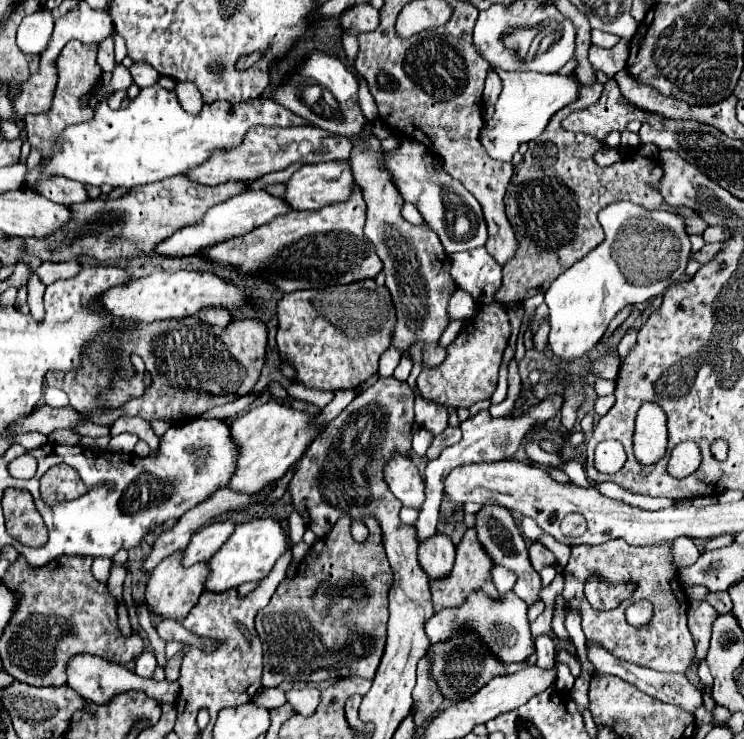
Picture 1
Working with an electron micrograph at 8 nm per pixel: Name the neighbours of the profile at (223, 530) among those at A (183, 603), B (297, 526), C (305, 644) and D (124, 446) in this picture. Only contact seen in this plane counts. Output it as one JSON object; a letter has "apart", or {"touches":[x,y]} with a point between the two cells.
{"A":{"touches":[192,564]},"B":"apart","C":"apart","D":"apart"}

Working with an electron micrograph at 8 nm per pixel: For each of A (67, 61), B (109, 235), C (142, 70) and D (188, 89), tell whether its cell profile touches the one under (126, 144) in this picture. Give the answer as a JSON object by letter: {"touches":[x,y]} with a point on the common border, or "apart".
{"A":{"touches":[63,131]},"B":{"touches":[156,181]},"C":{"touches":[149,86]},"D":{"touches":[183,107]}}

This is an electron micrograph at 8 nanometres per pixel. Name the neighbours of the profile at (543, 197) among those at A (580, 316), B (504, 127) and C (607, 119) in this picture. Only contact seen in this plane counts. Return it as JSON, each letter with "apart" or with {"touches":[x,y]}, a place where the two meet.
{"A":{"touches":[604,232]},"B":{"touches":[557,112]},"C":{"touches":[582,110]}}

